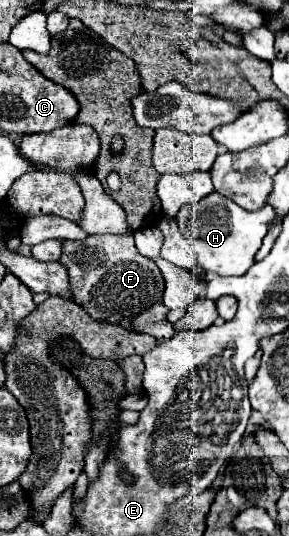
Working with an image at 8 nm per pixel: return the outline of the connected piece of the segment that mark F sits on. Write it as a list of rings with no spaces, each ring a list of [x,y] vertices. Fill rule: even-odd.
[[[105,234],[87,236],[85,240],[63,240],[61,264],[69,270],[69,284],[73,300],[85,308],[85,312],[101,322],[121,324],[133,320],[145,308],[161,302],[165,292],[165,282],[161,270],[153,260],[141,256],[135,248],[133,234]],[[81,284],[81,288],[79,288]]]

